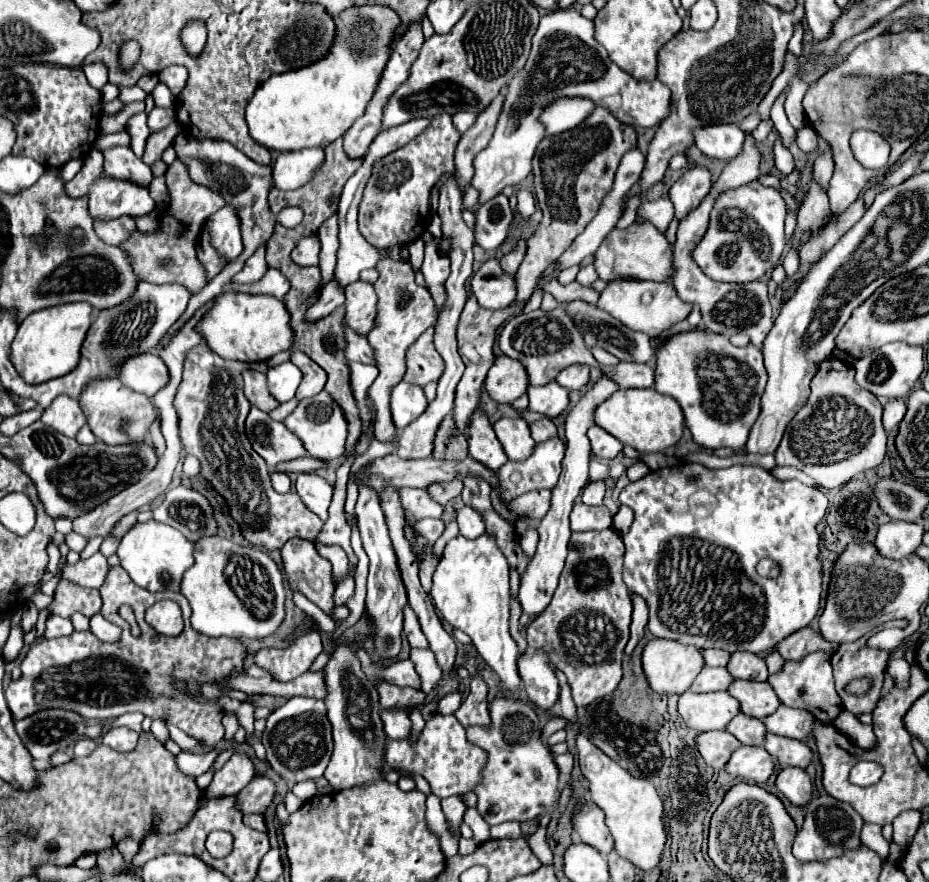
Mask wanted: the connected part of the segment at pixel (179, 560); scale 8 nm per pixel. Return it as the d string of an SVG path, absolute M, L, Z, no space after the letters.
M157 520L137 522L129 528L129 532L121 538L117 556L121 566L129 572L131 580L149 592L157 590L175 590L179 592L179 582L185 572L193 564L193 542L189 542L181 532L171 526L165 526Z

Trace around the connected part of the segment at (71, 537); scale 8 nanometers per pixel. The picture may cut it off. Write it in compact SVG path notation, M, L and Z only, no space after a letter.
M77 532L67 534L67 536L65 536L65 542L67 542L69 550L75 550L75 552L81 552L81 550L85 548L85 544L87 544L87 540L85 540L81 534L77 534Z

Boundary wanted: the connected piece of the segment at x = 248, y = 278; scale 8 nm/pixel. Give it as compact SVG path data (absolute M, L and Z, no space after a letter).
M259 248L245 264L245 268L233 276L233 282L257 282L267 270L265 262L265 248Z

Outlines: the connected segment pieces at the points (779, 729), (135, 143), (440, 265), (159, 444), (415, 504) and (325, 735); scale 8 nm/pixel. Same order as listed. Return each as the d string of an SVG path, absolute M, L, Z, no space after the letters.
M781 704L771 716L767 716L763 720L763 724L765 724L767 732L771 732L771 734L803 740L811 734L813 716L809 716L809 712L805 712L805 710L789 708L789 706Z
M139 112L139 114L131 116L129 122L127 122L127 126L125 126L125 130L131 136L131 144L129 146L133 148L135 156L141 158L143 150L145 150L145 144L147 144L147 138L151 136L151 130L147 128L147 114Z
M433 238L431 242L425 244L425 260L421 266L421 272L425 276L425 282L429 286L429 292L437 304L439 310L445 306L445 280L449 278L449 258L441 256L437 252L437 240Z
M157 416L156 420L150 427L150 434L152 437L153 444L155 446L155 451L160 459L166 449L165 439L161 433L160 419Z
M401 488L399 490L403 508L405 508L405 518L411 520L411 516L415 516L417 520L425 518L425 516L433 516L433 518L443 518L445 508L441 504L435 504L435 500L429 496L427 490L413 490L413 488Z
M289 698L281 708L277 708L267 718L267 728L261 734L261 742L267 750L269 766L289 782L303 782L311 778L321 778L333 750L331 722L327 720L327 710L323 700L313 698Z

